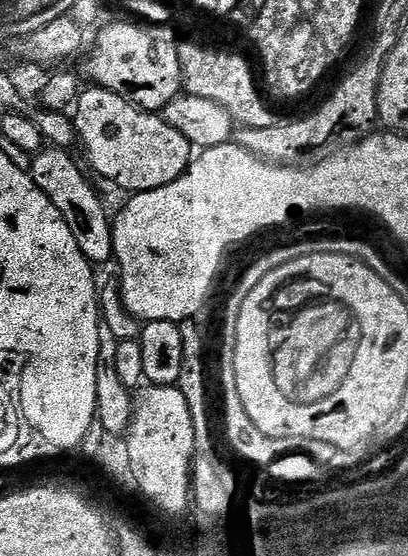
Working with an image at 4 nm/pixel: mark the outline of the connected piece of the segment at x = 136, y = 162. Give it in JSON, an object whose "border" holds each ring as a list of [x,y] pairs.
{"border":[[[91,85],[89,89],[83,89],[79,93],[72,117],[81,149],[86,149],[86,158],[90,161],[90,170],[93,173],[120,184],[121,188],[139,194],[172,184],[190,167],[192,161],[190,142],[184,140],[184,136],[180,136],[180,132],[176,132],[172,124],[165,122],[161,113],[139,110],[127,98],[121,98],[116,92],[106,90],[102,86]]]}

